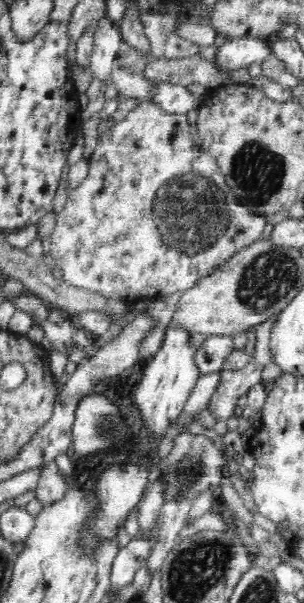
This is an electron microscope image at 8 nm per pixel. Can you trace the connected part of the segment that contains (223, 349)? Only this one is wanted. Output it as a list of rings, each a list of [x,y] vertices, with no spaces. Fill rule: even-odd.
[[[232,335],[207,336],[206,340],[199,344],[196,352],[196,365],[200,367],[200,374],[220,373],[234,350]]]

